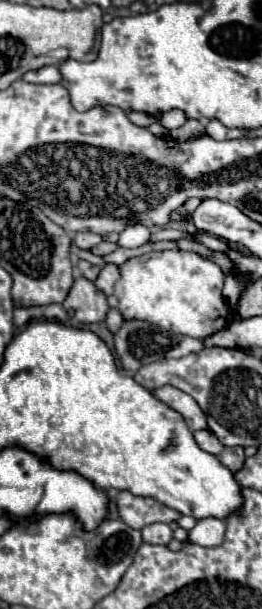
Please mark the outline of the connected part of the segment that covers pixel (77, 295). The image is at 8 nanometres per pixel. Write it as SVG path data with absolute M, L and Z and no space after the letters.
M84 276L74 280L74 286L70 288L70 294L62 306L70 316L84 324L106 320L106 314L110 310L104 292L98 290L94 282L86 280Z

